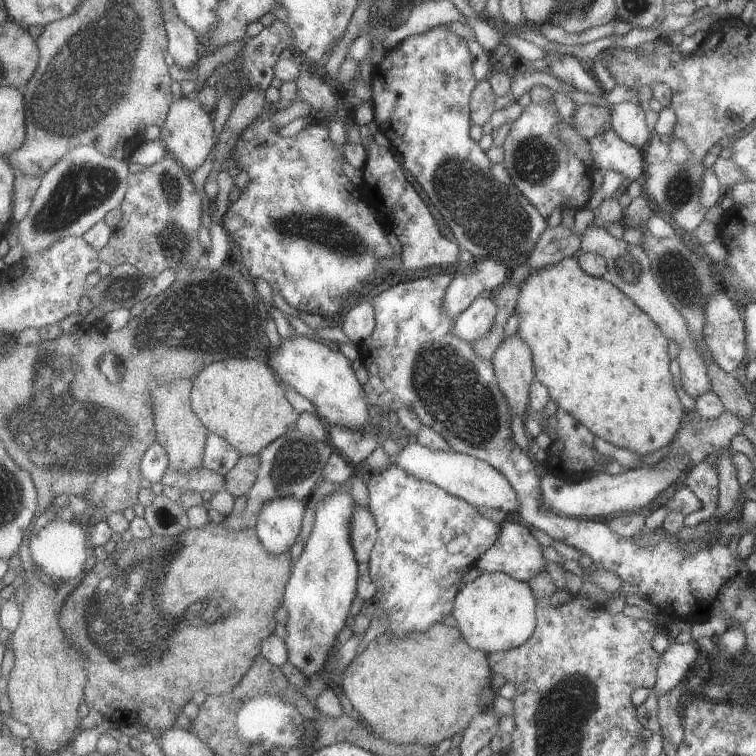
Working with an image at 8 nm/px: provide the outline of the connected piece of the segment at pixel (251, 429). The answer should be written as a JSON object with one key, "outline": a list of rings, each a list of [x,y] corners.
{"outline":[[[238,358],[208,366],[196,380],[193,403],[211,432],[226,438],[243,455],[260,455],[274,441],[298,429],[301,419],[268,359]]]}

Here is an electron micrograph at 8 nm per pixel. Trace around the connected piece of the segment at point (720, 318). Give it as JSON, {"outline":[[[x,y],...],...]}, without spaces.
{"outline":[[[720,287],[706,300],[704,310],[706,310],[706,324],[703,328],[703,336],[712,354],[712,360],[724,372],[733,373],[746,356],[746,326],[744,326],[741,305],[734,301],[724,288]]]}

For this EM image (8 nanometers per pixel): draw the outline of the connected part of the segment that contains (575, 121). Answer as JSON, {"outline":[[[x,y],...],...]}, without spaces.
{"outline":[[[591,103],[576,105],[572,118],[572,126],[586,140],[602,134],[611,128],[610,106],[601,107]]]}

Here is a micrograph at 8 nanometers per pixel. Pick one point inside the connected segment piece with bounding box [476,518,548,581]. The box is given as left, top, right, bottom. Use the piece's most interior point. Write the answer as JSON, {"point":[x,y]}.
{"point":[516,552]}

